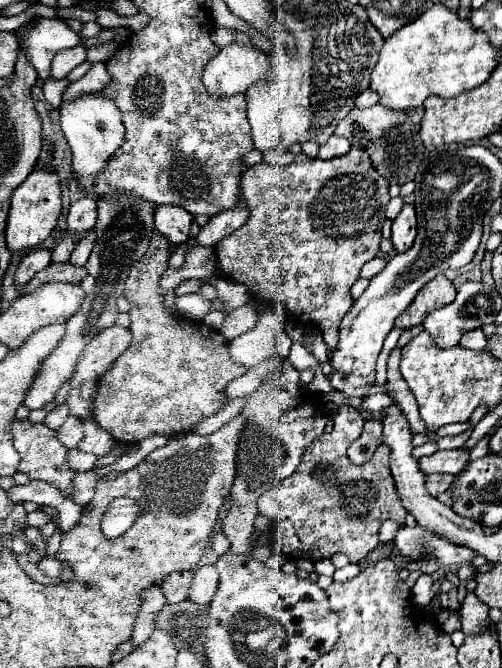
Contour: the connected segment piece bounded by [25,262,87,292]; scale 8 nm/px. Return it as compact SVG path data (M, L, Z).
M71 262L65 264L49 264L45 270L37 272L25 286L25 292L35 292L39 286L49 284L49 282L69 282L69 284L79 284L87 276L85 266L75 266Z

